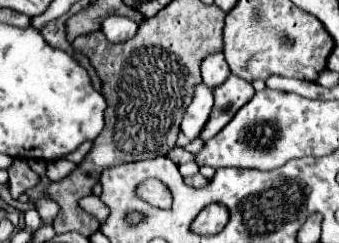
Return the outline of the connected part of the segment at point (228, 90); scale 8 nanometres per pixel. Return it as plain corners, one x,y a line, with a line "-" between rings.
230,74
228,80
224,80
212,92
214,92
214,108
210,112
206,128
202,128
200,132
202,140
210,140
212,136
216,136
234,118
234,114
254,96
252,84
234,74

